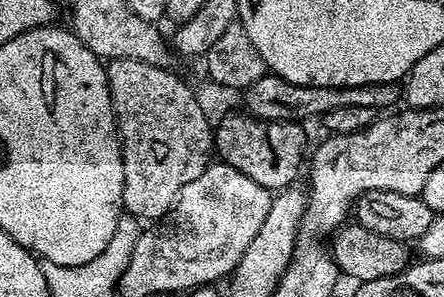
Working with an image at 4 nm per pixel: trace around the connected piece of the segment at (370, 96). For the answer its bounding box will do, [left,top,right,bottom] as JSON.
[245,72,401,122]

